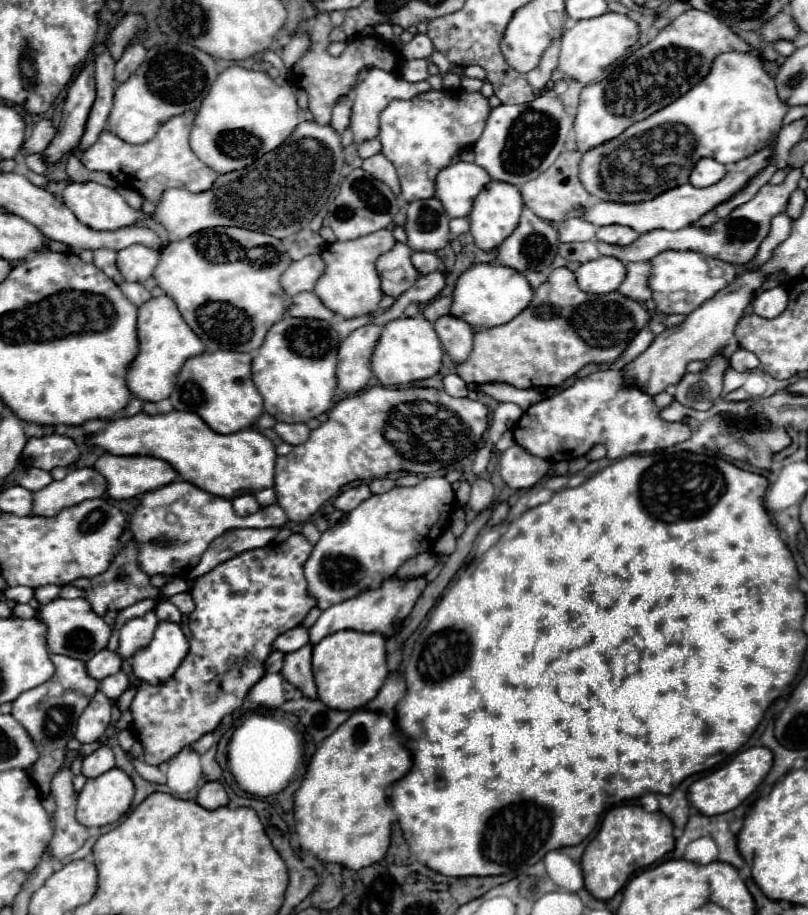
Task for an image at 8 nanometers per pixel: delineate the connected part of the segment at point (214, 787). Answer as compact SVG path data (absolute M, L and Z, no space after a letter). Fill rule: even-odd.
M207 781L197 793L197 803L205 809L225 807L227 801L229 801L229 797L227 797L227 793L219 781Z

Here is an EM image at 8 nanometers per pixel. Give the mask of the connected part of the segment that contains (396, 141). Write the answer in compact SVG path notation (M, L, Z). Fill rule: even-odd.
M459 87L425 91L423 97L417 95L407 101L393 101L381 113L379 141L383 145L383 155L397 169L401 197L407 203L435 195L437 173L445 169L459 151L471 147L479 139L489 111L491 107L487 97L481 93L469 93Z

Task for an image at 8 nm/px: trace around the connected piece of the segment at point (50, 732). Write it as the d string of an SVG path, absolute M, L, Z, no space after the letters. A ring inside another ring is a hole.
M53 655L51 661L55 665L55 675L43 685L21 693L13 701L13 713L11 713L17 721L21 721L21 725L25 725L27 733L33 737L33 741L37 741L37 749L41 749L41 757L29 769L29 775L35 779L35 785L39 787L43 797L49 795L51 777L59 771L59 767L65 761L65 743L73 739L77 717L83 713L85 705L89 705L93 693L99 689L99 681L89 677L83 661L65 655ZM85 689L91 689L91 697L85 695Z

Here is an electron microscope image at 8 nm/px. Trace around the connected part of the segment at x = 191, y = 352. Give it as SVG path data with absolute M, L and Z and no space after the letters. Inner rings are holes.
M169 295L153 297L139 307L137 333L139 333L139 355L129 367L127 387L135 397L157 403L171 395L181 365L189 357L201 355L205 351L205 345L201 345L201 339L193 333L193 329L189 329L189 325L185 325L185 319L181 317L175 301Z

